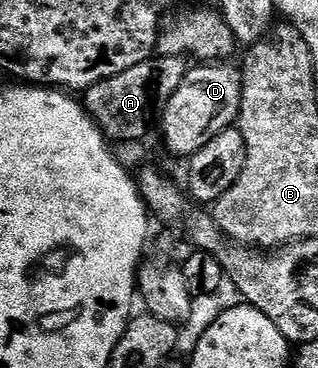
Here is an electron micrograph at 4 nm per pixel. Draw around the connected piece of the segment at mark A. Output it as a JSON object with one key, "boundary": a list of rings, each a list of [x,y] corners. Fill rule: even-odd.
{"boundary":[[[156,55],[117,76],[108,77],[83,92],[83,105],[90,118],[112,143],[146,139],[151,120],[164,109],[189,69],[184,57]]]}

